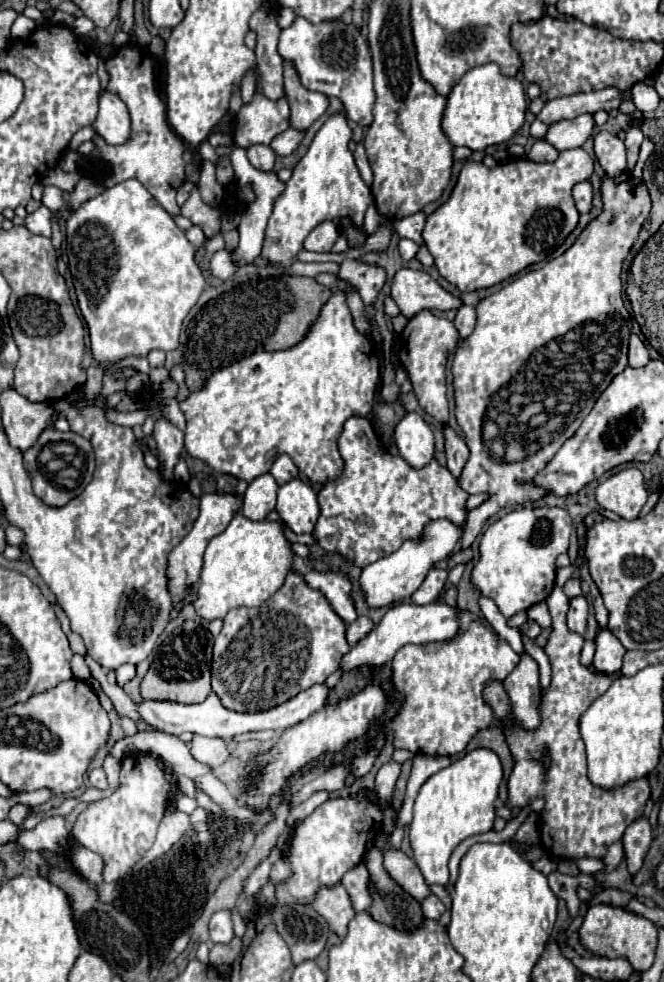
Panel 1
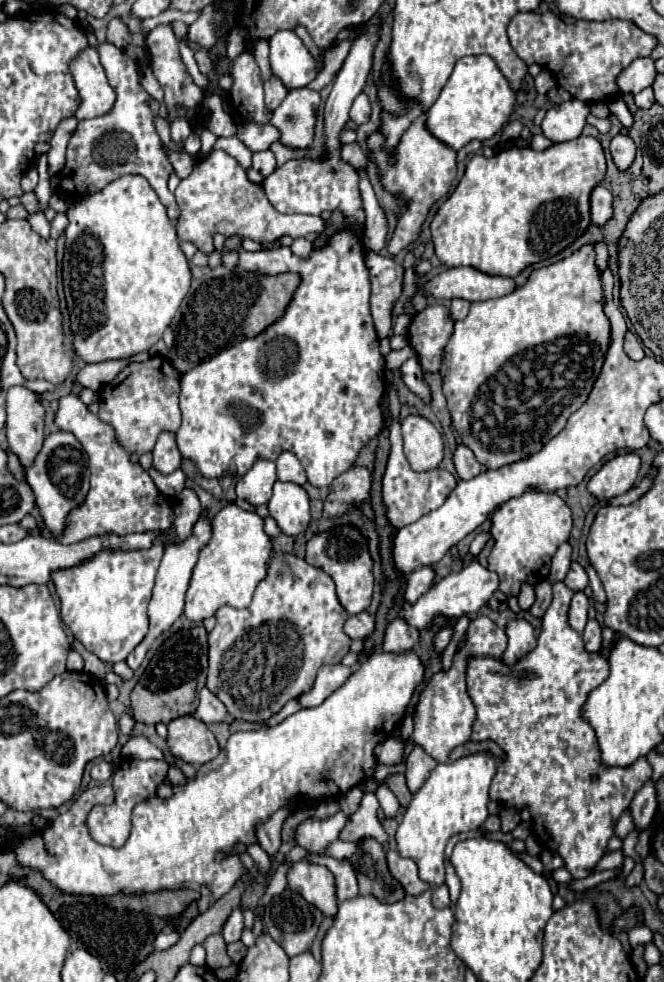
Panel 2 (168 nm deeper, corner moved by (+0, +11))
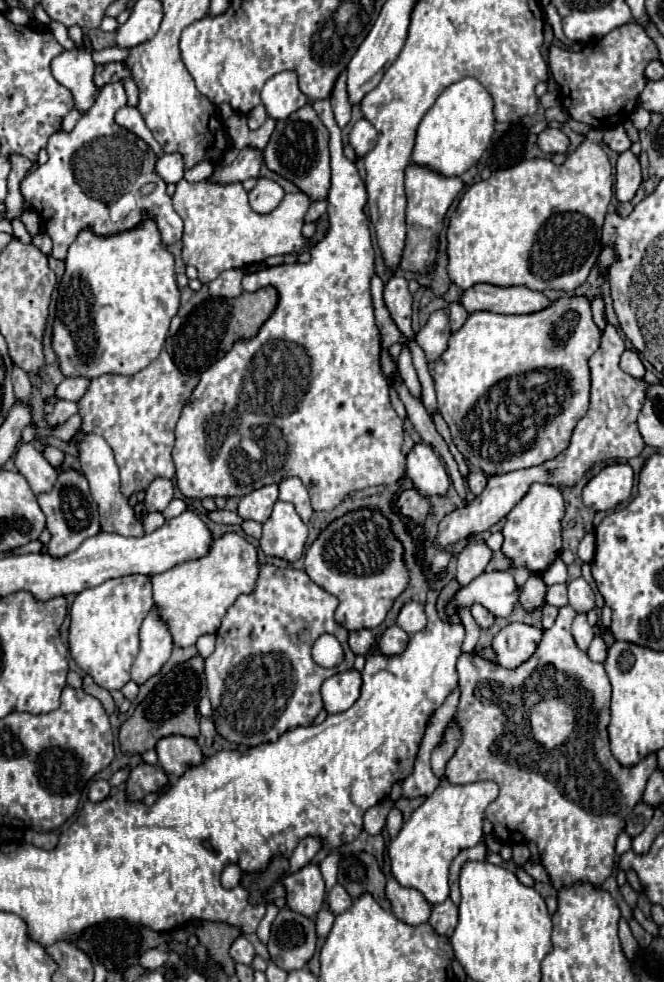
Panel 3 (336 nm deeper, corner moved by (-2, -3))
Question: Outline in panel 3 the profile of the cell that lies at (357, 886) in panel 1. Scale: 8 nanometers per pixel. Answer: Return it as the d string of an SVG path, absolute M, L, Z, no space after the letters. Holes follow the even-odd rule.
M336 884L328 894L328 906L330 906L332 914L342 914L344 910L348 910L352 906L352 902L354 900L350 898L350 894L344 890L342 884Z

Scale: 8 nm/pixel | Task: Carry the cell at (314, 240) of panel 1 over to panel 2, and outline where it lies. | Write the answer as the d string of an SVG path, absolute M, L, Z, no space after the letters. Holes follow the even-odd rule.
M212 150L212 154L194 164L190 176L182 178L176 192L176 202L180 206L180 218L176 220L178 238L196 244L196 248L210 256L214 252L214 234L226 238L238 236L240 240L256 240L260 244L276 242L284 234L292 238L308 238L314 242L324 230L324 220L320 216L288 216L276 212L268 198L264 196L262 184L254 184L246 178L246 170L224 150Z

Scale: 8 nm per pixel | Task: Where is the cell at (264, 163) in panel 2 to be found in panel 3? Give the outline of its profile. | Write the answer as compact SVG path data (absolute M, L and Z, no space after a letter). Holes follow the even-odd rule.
M258 178L258 184L250 192L250 206L260 214L268 214L280 204L282 198L284 198L284 190L278 182L270 178Z

